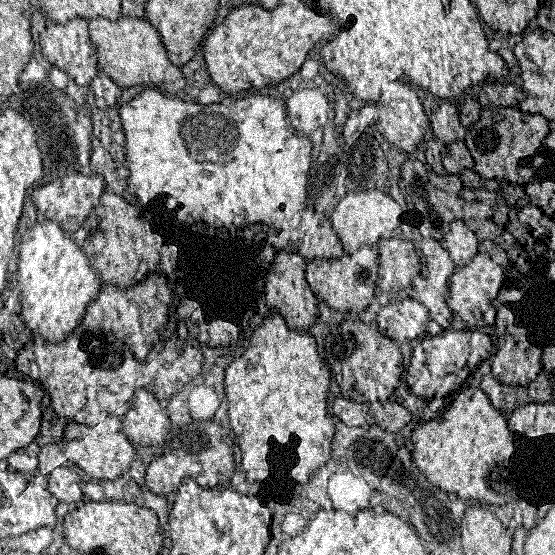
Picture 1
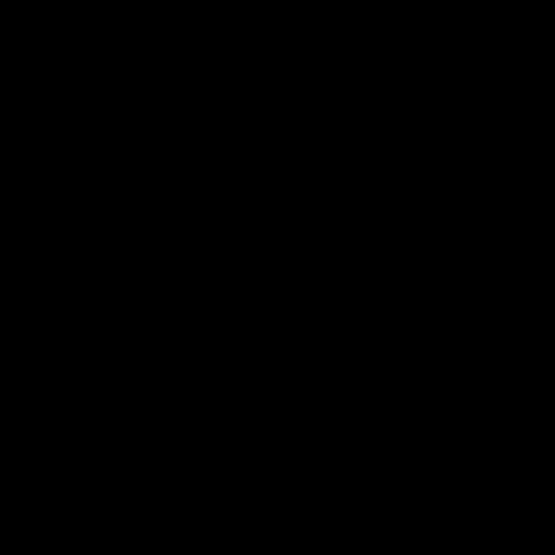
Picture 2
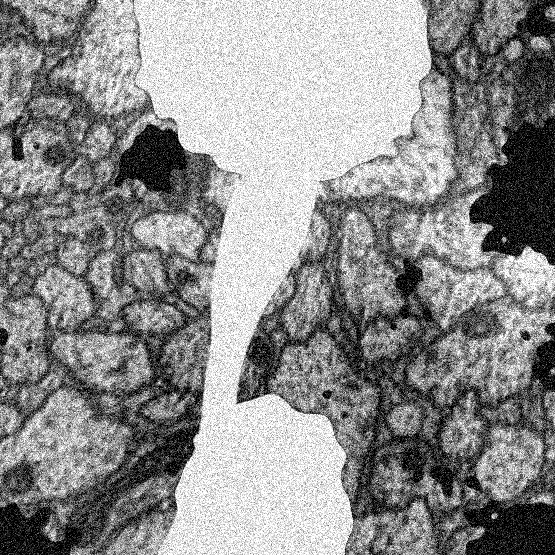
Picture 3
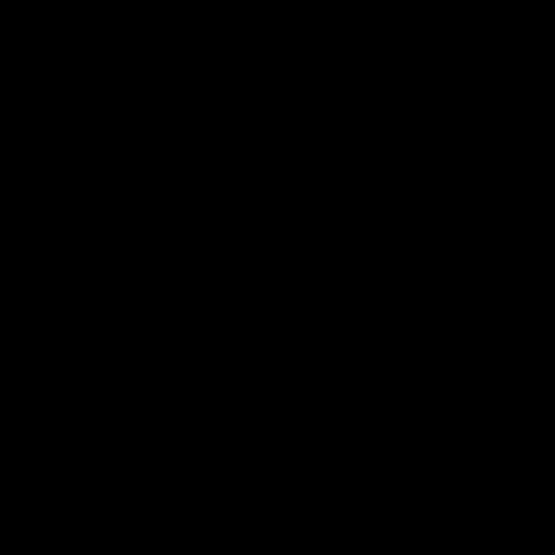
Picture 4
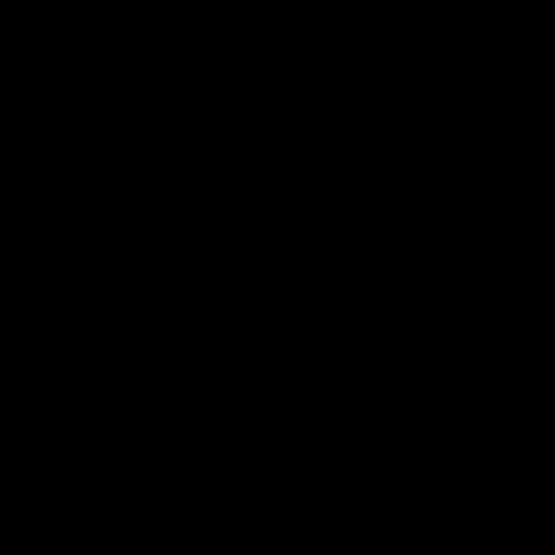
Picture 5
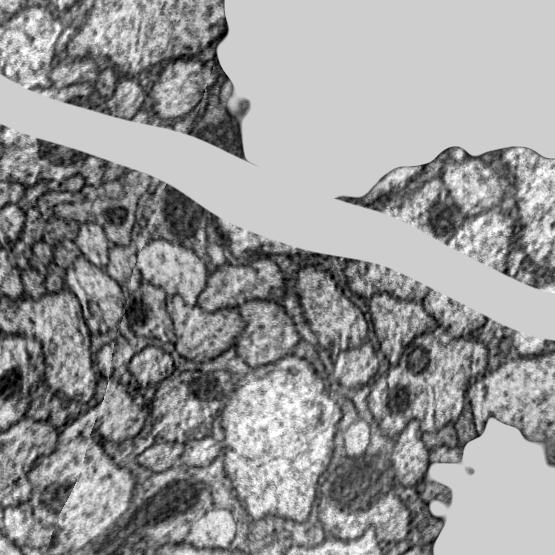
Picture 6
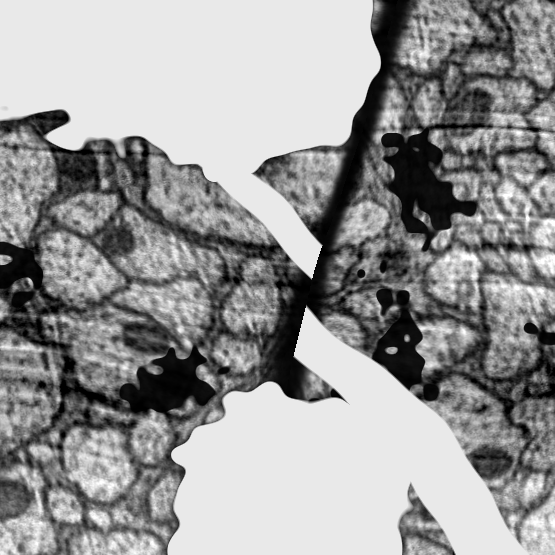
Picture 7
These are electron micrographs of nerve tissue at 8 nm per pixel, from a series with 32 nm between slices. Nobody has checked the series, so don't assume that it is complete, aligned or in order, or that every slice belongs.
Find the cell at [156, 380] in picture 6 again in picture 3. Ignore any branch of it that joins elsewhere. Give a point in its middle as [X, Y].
[151, 318]

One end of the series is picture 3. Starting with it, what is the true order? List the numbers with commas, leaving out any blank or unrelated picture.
3, 1, 7, 6

